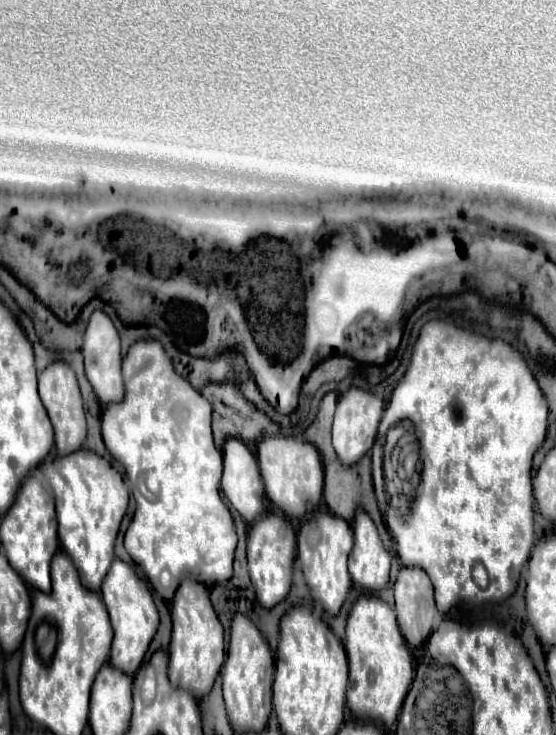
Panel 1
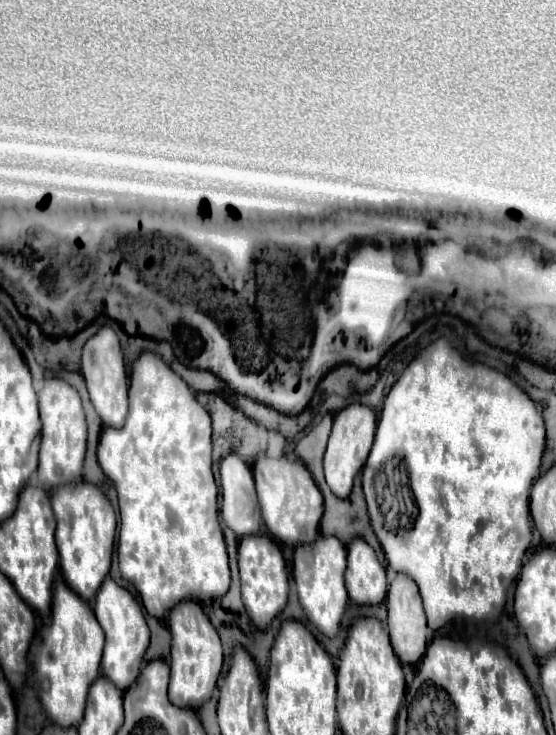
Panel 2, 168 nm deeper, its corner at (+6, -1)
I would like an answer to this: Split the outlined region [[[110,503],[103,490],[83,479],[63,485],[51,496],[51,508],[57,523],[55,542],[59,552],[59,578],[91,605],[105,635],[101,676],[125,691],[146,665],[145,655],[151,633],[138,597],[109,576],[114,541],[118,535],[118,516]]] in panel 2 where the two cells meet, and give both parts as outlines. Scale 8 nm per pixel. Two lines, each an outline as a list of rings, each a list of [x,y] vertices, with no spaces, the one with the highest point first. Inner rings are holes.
[[[83,479],[63,485],[51,496],[51,508],[57,523],[55,542],[59,552],[59,578],[89,604],[109,576],[114,541],[118,535],[118,516],[110,503],[103,490]]]
[[[110,576],[104,579],[90,605],[105,635],[101,676],[105,676],[119,690],[125,691],[138,678],[146,665],[145,655],[149,648],[151,633],[145,619],[144,609],[138,597],[119,586]]]

